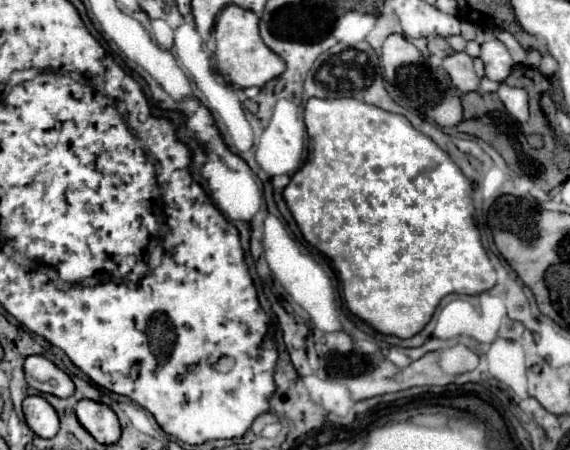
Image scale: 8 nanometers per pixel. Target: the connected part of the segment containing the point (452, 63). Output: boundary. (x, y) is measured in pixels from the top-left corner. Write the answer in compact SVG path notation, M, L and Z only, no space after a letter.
M458 52L444 58L442 68L450 74L454 86L460 88L462 94L476 92L480 88L480 78L474 72L474 60L466 52Z

